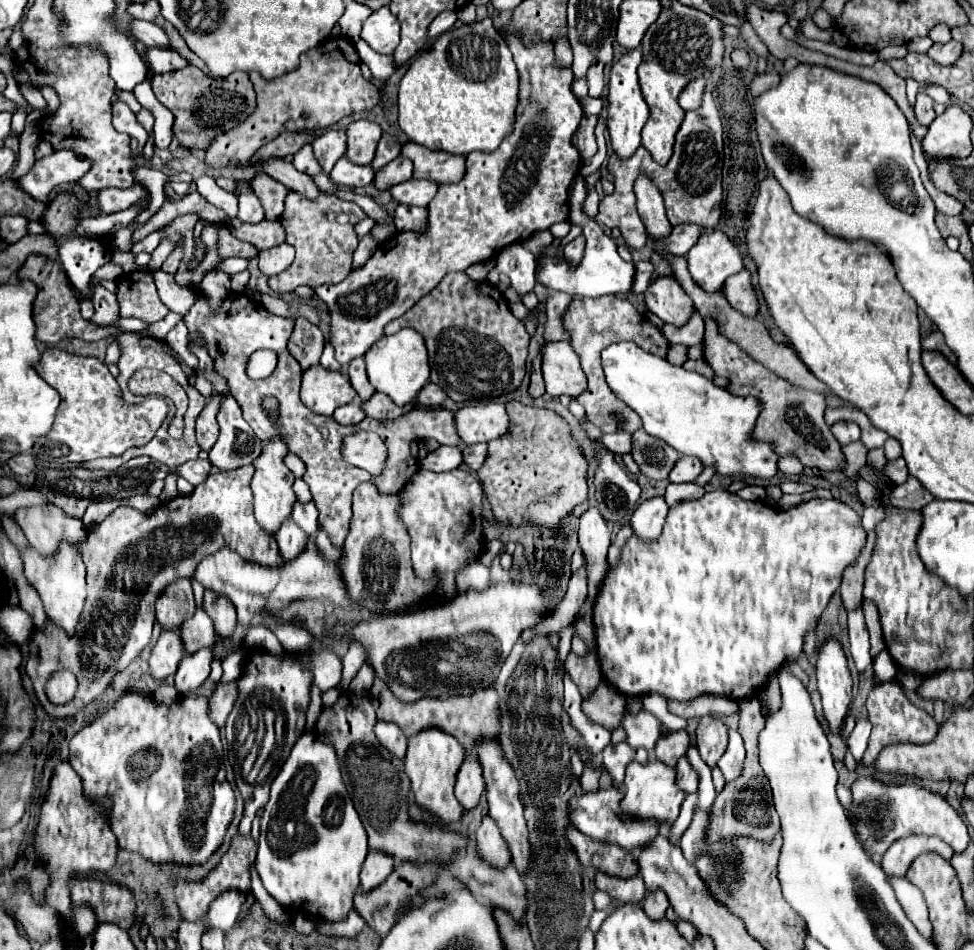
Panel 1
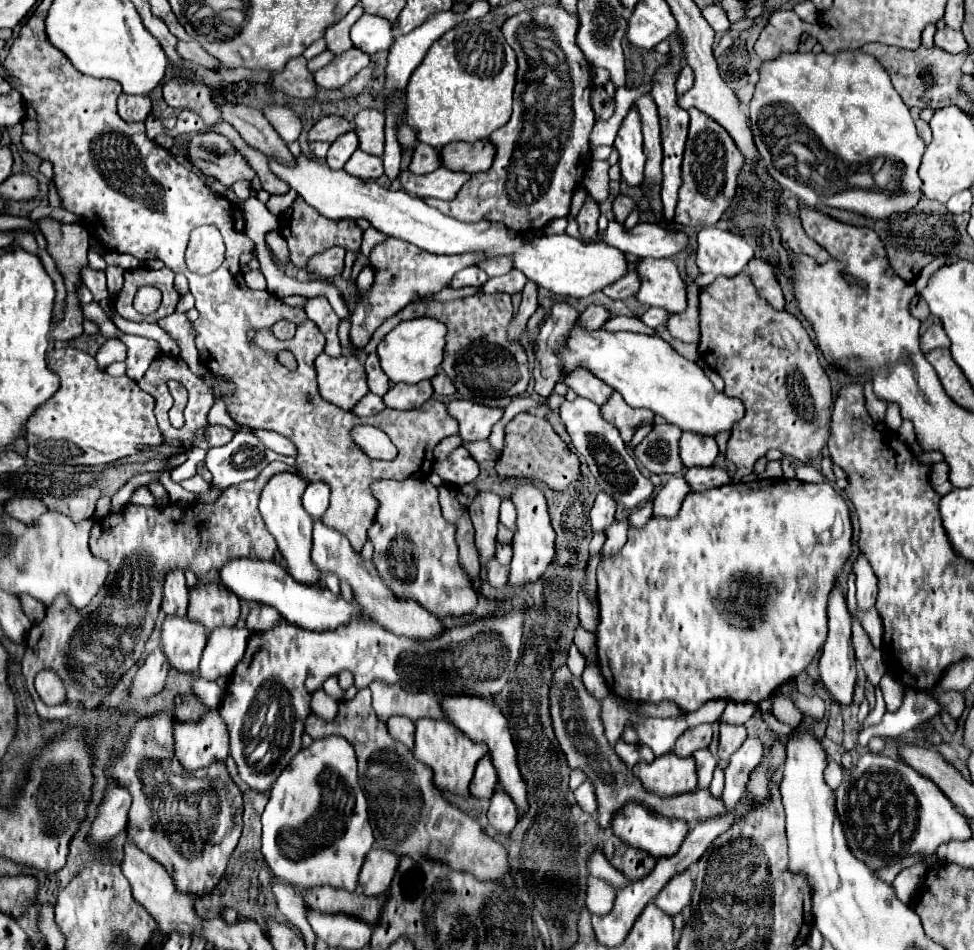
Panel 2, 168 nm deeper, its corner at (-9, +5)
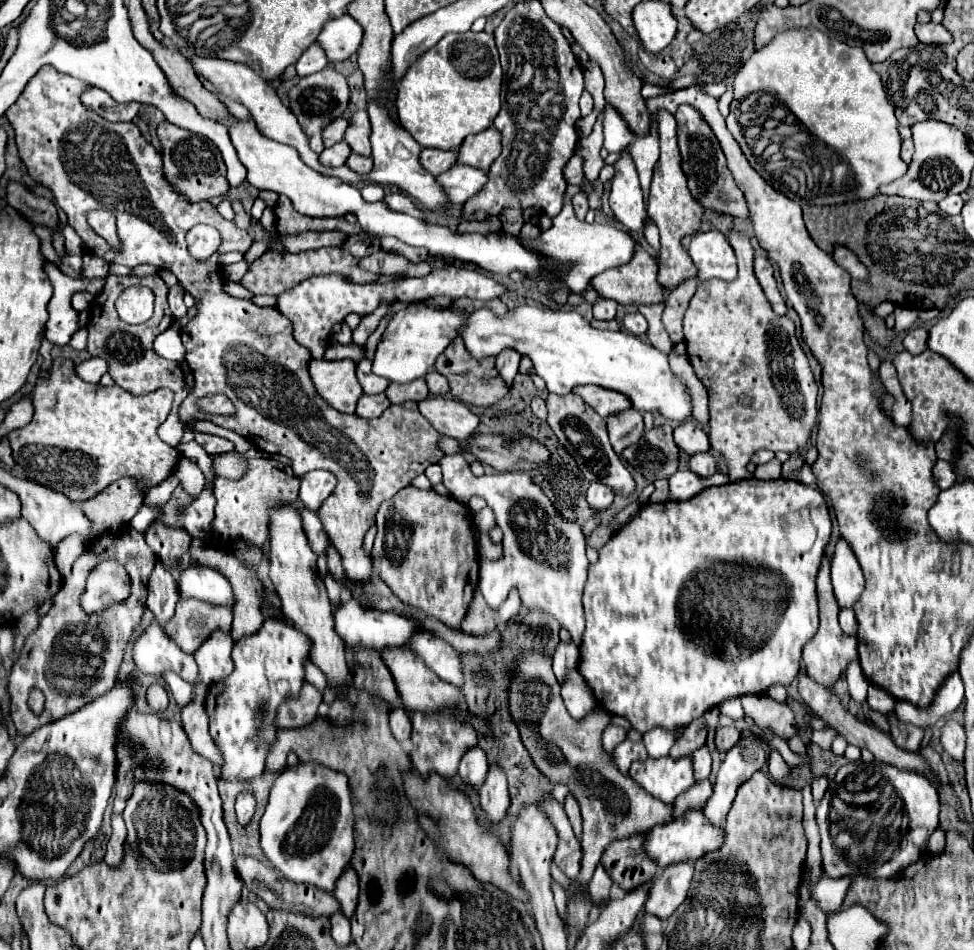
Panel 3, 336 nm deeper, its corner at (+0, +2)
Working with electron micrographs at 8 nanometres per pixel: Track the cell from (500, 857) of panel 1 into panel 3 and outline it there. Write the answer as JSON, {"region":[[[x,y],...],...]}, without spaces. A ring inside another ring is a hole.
{"region":[[[497,764],[489,766],[487,778],[483,786],[479,786],[479,796],[481,796],[481,808],[489,820],[499,822],[507,816],[507,808],[509,808],[507,778]]]}

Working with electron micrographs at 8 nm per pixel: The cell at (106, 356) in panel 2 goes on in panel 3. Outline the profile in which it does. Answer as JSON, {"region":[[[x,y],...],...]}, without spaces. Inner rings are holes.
{"region":[[[91,358],[81,362],[77,368],[79,378],[83,378],[85,382],[93,382],[97,384],[101,380],[101,376],[107,372],[107,362],[103,362],[103,358]]]}

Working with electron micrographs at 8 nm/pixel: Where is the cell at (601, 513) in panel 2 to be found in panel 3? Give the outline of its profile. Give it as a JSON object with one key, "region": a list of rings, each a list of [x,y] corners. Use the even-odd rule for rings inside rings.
{"region":[[[591,482],[589,490],[587,490],[587,502],[595,508],[595,510],[603,510],[613,502],[613,490],[609,486],[603,486],[601,482]]]}

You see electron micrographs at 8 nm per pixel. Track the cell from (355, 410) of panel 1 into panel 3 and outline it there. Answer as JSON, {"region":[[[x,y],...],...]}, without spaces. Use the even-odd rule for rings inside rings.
{"region":[[[363,394],[357,404],[357,416],[361,418],[379,418],[383,410],[391,406],[385,394]]]}

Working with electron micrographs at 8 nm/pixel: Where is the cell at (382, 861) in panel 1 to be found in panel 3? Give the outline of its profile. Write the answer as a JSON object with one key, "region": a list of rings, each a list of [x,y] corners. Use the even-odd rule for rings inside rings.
{"region":[[[347,868],[339,876],[339,882],[335,882],[333,894],[335,894],[335,898],[339,898],[341,912],[347,918],[351,918],[351,914],[355,912],[355,906],[357,906],[357,896],[359,896],[359,878],[353,868]]]}

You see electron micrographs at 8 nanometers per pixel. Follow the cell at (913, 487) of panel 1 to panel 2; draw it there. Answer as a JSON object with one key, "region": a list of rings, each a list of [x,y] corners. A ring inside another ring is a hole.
{"region":[[[934,463],[934,465],[930,467],[928,481],[930,481],[930,485],[934,487],[934,491],[936,491],[938,495],[950,493],[952,483],[950,483],[950,479],[948,479],[948,465],[946,465],[946,463]]]}

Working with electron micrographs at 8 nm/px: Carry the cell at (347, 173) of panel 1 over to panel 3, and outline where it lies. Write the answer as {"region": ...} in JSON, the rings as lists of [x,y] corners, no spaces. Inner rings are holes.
{"region":[[[351,154],[349,160],[347,160],[347,166],[353,168],[355,172],[359,172],[359,174],[367,174],[373,168],[373,162],[371,162],[371,158],[365,158],[365,156],[359,156],[359,154]]]}

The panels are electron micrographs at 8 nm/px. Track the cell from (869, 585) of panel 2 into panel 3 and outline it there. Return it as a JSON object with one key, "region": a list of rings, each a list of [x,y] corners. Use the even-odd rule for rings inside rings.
{"region":[[[843,538],[837,542],[831,558],[831,584],[841,608],[853,607],[865,588],[861,566]]]}

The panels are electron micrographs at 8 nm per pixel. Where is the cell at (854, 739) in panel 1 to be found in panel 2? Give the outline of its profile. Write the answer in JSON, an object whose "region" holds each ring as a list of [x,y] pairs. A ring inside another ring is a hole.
{"region":[[[906,689],[902,707],[896,713],[886,711],[878,725],[862,729],[858,735],[858,743],[866,747],[872,737],[884,737],[888,741],[898,741],[906,731],[914,729],[922,721],[930,721],[936,713],[940,713],[940,705],[926,691]]]}

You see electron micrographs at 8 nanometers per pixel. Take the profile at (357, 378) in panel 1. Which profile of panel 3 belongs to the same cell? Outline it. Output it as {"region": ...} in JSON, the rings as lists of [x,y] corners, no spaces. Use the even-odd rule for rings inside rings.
{"region":[[[365,358],[361,362],[357,362],[357,378],[359,378],[359,382],[367,394],[381,394],[389,386],[387,378],[379,378],[371,372],[371,362]]]}

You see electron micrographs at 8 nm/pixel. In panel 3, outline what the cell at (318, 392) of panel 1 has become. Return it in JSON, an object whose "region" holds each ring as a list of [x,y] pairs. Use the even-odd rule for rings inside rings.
{"region":[[[311,360],[309,372],[317,392],[339,412],[355,414],[357,400],[363,396],[363,388],[355,376],[353,360]]]}

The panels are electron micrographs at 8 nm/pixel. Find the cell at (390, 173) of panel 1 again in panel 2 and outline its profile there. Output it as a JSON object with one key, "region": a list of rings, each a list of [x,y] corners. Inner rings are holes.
{"region":[[[418,143],[418,147],[416,147],[414,153],[412,153],[408,171],[412,171],[414,175],[424,175],[424,173],[430,173],[430,171],[434,171],[434,169],[438,169],[438,167],[440,167],[438,149],[428,147],[428,145],[424,145],[424,143]]]}

